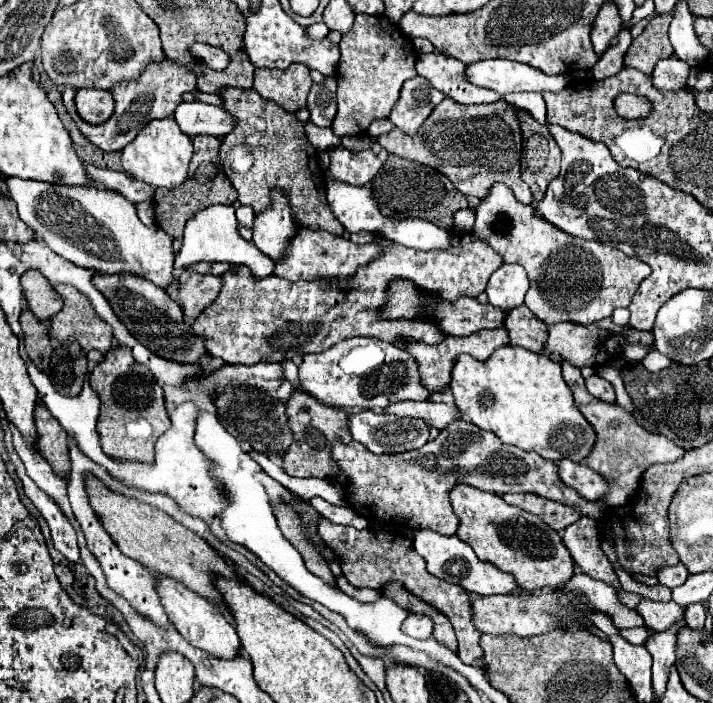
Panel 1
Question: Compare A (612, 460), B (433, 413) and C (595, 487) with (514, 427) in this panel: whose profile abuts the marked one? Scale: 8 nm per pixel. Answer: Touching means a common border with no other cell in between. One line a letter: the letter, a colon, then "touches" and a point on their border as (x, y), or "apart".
A: touches (578, 409)
B: touches (459, 411)
C: touches (571, 459)

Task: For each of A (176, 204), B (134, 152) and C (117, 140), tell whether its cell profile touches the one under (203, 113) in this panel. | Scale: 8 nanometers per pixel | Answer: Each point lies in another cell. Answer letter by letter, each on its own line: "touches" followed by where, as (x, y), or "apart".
A: touches (208, 135)
B: touches (180, 127)
C: touches (177, 108)

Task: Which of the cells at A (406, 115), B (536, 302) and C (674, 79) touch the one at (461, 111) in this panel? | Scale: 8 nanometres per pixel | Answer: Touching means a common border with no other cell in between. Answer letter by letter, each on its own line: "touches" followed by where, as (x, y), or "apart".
A: touches (421, 123)
B: touches (509, 190)
C: apart

